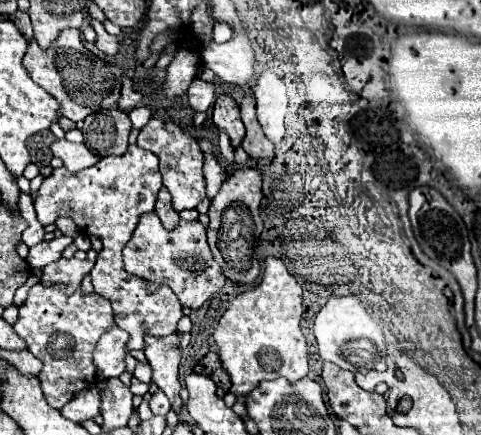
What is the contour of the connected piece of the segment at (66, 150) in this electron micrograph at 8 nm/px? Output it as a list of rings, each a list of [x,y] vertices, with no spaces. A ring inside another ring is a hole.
[[[65,138],[55,140],[51,144],[51,154],[61,158],[65,168],[71,170],[71,172],[79,172],[83,168],[89,168],[89,166],[93,166],[99,160],[93,152],[89,152],[85,148],[85,144],[75,144],[75,142],[69,142]]]

